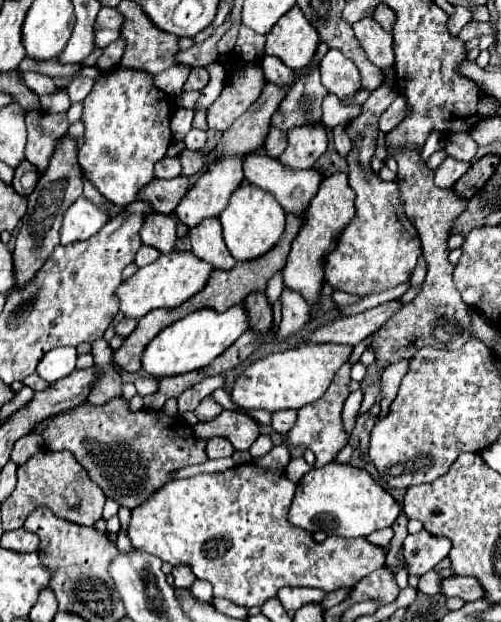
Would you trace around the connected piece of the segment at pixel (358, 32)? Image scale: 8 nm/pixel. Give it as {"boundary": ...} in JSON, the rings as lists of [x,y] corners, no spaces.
{"boundary":[[[365,17],[353,23],[353,31],[373,65],[377,65],[379,69],[393,67],[393,35],[391,33],[385,33],[373,17]]]}

